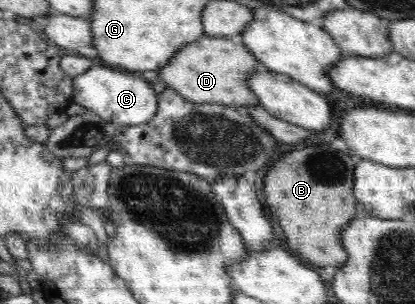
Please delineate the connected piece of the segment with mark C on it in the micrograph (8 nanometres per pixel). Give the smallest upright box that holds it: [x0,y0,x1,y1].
[72,66,158,128]

